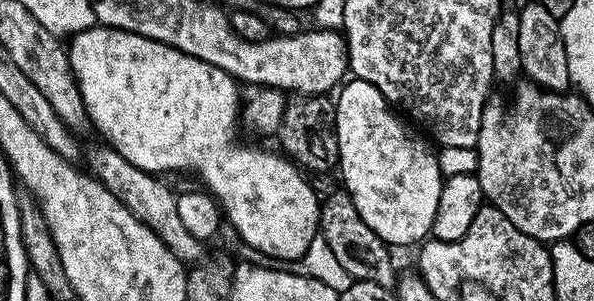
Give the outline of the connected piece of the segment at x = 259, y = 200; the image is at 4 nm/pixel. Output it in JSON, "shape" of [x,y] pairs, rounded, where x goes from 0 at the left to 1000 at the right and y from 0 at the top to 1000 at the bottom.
{"shape":[[[167,76],[136,110],[123,110],[113,140],[111,159],[121,246],[128,256],[128,272],[135,279],[135,312],[145,342],[150,405],[158,419],[158,429],[163,429],[175,452],[170,458],[187,482],[190,495],[195,495],[199,515],[205,515],[205,528],[226,542],[226,555],[239,555],[258,581],[278,581],[276,575],[286,571],[288,561],[311,561],[316,575],[332,575],[343,598],[342,625],[364,658],[372,698],[380,711],[382,744],[386,734],[397,757],[399,781],[421,824],[433,827],[434,837],[446,841],[451,854],[466,854],[471,864],[466,870],[471,874],[485,874],[478,867],[497,874],[510,854],[515,821],[522,821],[522,807],[535,781],[540,658],[537,651],[532,658],[532,641],[525,631],[524,608],[512,591],[517,585],[507,571],[497,535],[473,515],[470,505],[465,505],[465,512],[456,508],[451,495],[429,495],[424,482],[402,482],[396,468],[397,415],[401,429],[401,392],[407,375],[407,319],[404,322],[406,286],[391,252],[354,209],[340,209],[340,196],[327,196],[320,183],[313,183],[271,136],[261,136],[210,96],[185,96],[182,86]]]}

